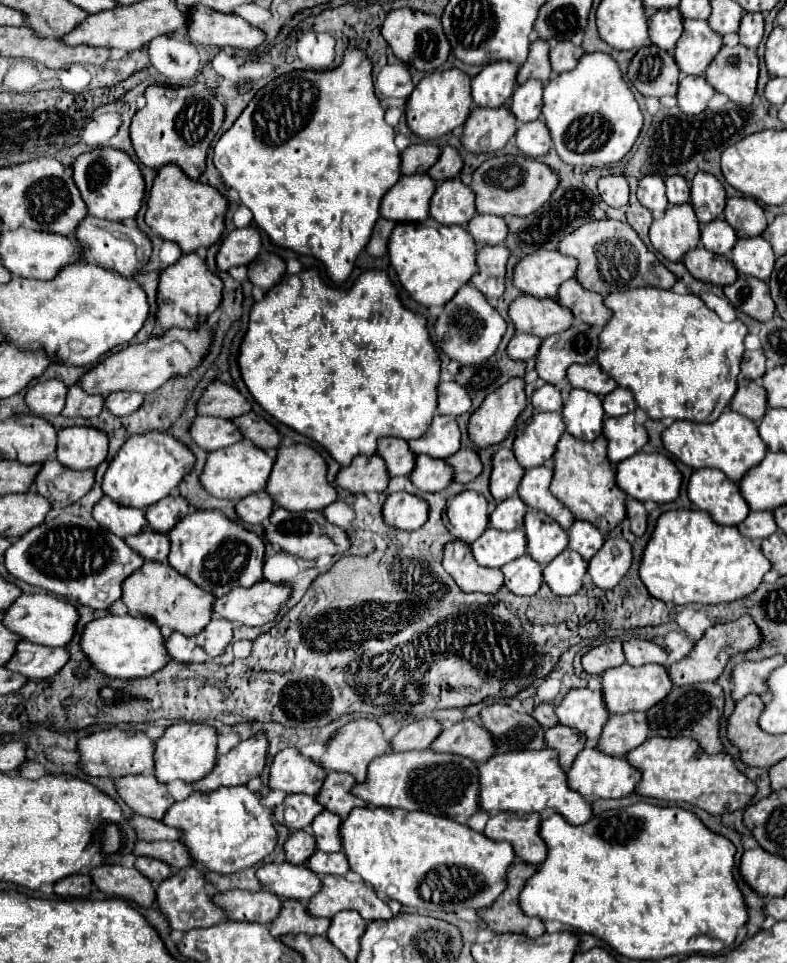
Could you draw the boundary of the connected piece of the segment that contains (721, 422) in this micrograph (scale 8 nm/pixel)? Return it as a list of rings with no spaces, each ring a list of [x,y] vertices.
[[[724,410],[722,416],[712,424],[692,424],[692,422],[674,422],[670,428],[662,432],[664,448],[692,468],[718,468],[732,482],[740,482],[740,478],[766,456],[766,444],[758,436],[758,426],[748,418]]]

